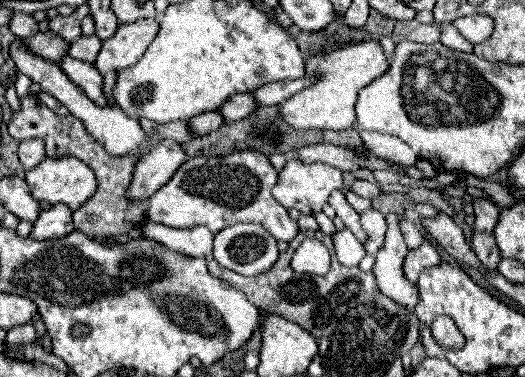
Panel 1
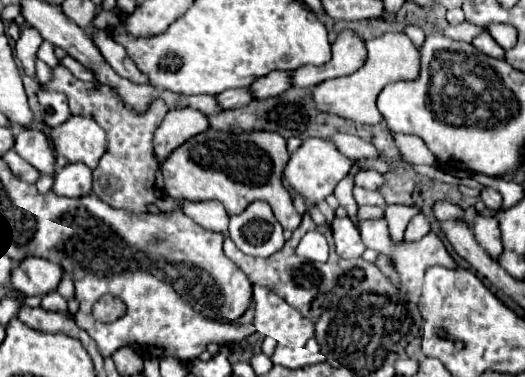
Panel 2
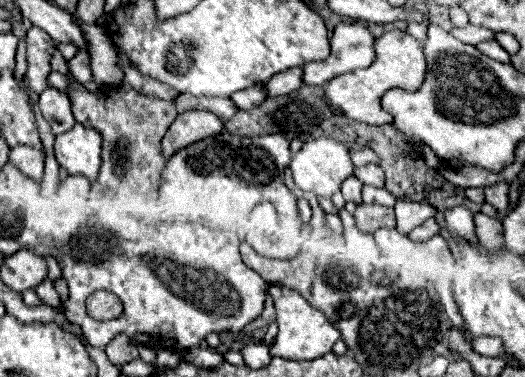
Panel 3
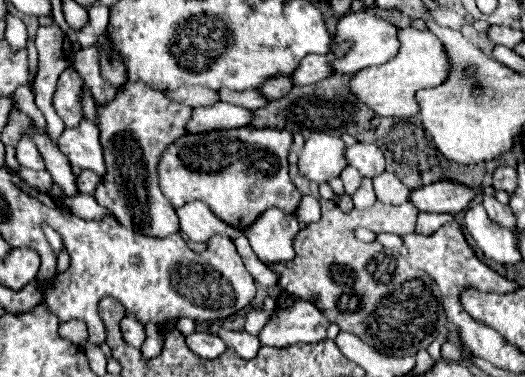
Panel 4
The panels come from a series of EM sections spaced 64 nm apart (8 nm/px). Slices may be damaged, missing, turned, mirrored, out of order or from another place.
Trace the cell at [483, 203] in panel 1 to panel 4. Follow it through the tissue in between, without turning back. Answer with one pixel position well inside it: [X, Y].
[505, 179]

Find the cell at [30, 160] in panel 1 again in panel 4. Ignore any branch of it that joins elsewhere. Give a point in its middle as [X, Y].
[67, 99]

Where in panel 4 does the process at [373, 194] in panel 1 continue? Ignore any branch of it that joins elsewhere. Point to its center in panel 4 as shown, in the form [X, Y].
[371, 163]

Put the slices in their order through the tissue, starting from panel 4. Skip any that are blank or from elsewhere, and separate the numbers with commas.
4, 3, 2, 1

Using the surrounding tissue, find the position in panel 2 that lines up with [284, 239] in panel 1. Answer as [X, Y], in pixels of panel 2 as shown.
[290, 228]

